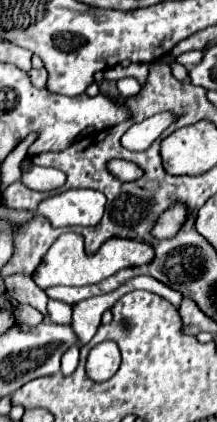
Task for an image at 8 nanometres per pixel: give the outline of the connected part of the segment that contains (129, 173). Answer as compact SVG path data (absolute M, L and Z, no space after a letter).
M111 159L107 163L107 171L119 181L137 181L143 177L143 169L139 165L123 159Z

